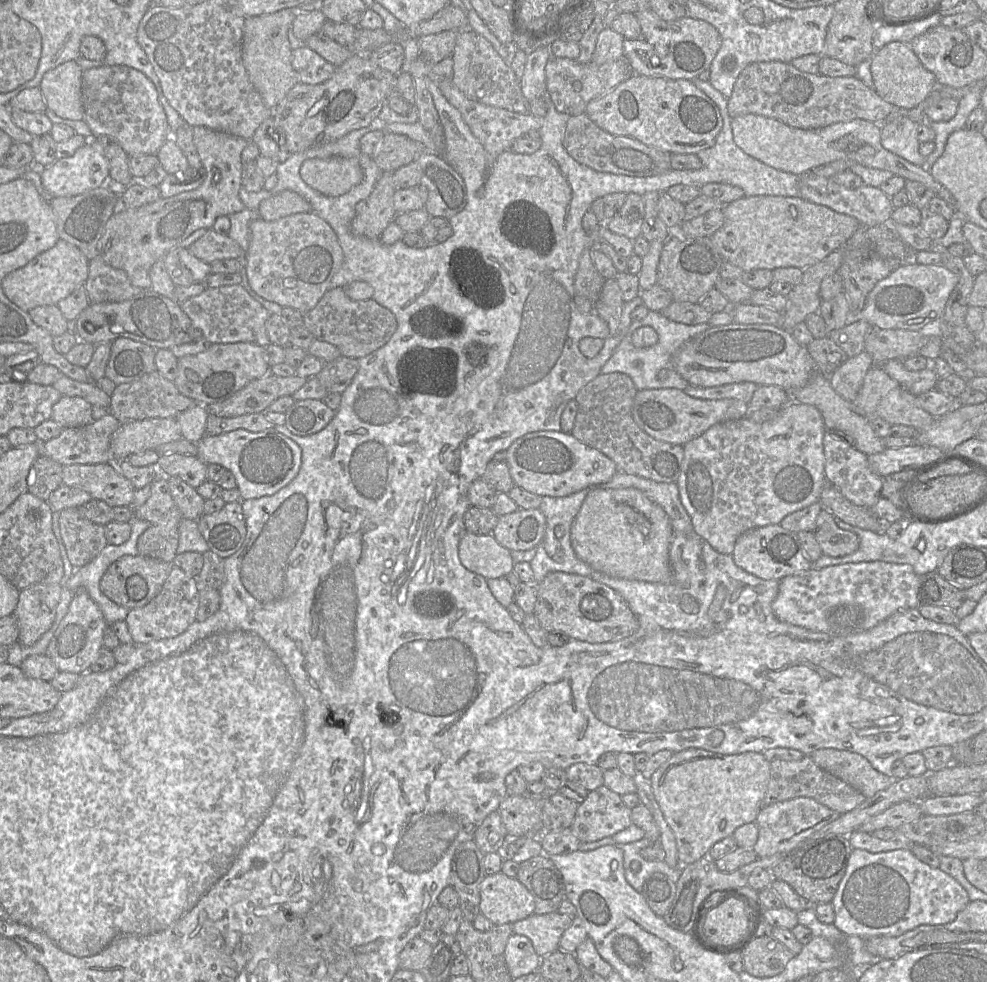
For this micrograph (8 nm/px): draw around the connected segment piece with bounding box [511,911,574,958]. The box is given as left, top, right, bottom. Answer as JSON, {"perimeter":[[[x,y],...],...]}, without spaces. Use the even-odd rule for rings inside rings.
{"perimeter":[[[556,911],[548,914],[532,914],[511,926],[514,934],[529,938],[535,952],[543,958],[559,949],[561,936],[573,919],[568,914]]]}

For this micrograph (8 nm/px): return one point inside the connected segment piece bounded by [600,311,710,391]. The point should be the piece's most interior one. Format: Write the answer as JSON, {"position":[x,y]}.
{"position":[642,365]}

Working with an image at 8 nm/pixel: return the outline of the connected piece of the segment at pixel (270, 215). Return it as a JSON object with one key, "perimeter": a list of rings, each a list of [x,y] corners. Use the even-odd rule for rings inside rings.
{"perimeter":[[[285,190],[263,200],[257,211],[260,218],[275,221],[292,214],[311,212],[311,205],[298,193]]]}

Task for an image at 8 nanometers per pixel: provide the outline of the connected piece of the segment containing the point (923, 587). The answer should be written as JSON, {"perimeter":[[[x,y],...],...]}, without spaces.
{"perimeter":[[[937,571],[919,577],[920,605],[943,607],[955,611],[966,600],[966,590],[945,580]]]}

